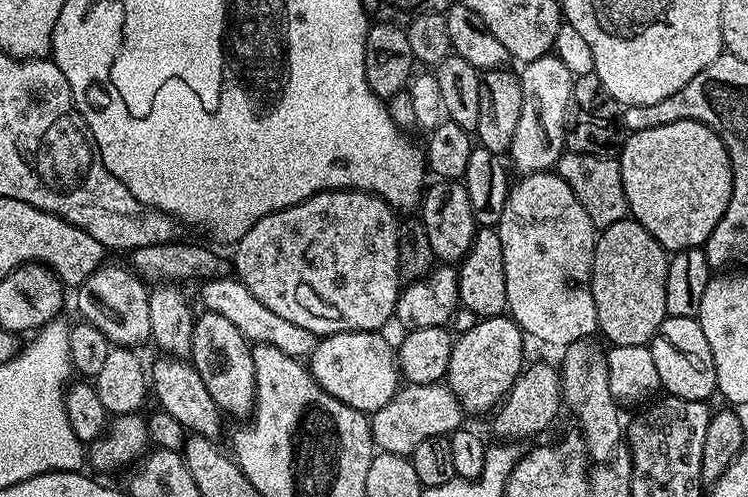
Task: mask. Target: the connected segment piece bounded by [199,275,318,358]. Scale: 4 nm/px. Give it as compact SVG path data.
M231 275L217 276L215 280L203 281L199 288L203 307L209 312L222 314L229 322L234 322L234 326L238 326L240 333L253 345L269 344L282 350L282 354L290 354L297 358L311 357L318 337L302 326L294 326L294 322L286 322L286 318L278 318L278 314L274 314L270 306L262 306L262 302L258 302L254 294L250 294L250 290L241 280Z

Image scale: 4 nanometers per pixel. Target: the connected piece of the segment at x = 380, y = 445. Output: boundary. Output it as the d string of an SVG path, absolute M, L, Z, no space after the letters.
M405 383L382 410L371 413L373 445L381 452L411 457L414 446L426 442L426 438L448 436L465 423L466 413L447 383Z

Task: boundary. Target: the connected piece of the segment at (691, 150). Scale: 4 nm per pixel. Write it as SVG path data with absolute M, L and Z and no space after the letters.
M693 120L666 122L666 126L638 130L627 138L618 159L631 219L637 220L669 253L701 247L726 214L732 193L732 167L722 138L713 128Z

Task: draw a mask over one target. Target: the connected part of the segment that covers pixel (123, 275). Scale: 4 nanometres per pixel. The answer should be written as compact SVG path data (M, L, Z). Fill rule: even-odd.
M105 262L75 289L76 308L89 324L98 326L102 334L114 346L135 349L136 344L148 344L151 341L149 285L141 280L131 267Z

